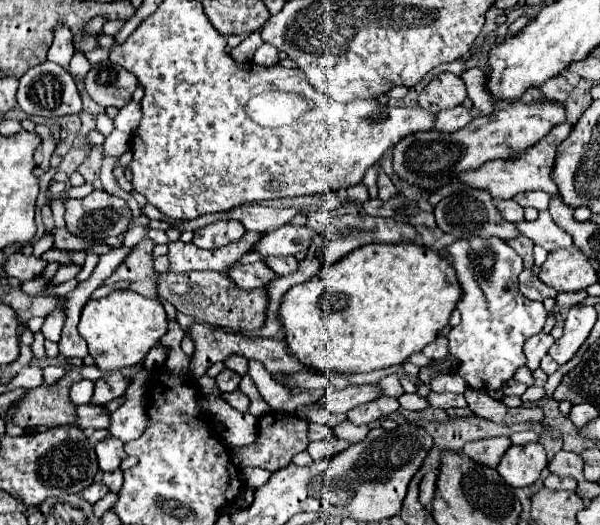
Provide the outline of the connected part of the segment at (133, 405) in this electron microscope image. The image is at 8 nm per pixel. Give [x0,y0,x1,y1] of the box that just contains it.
[108,379,146,443]

